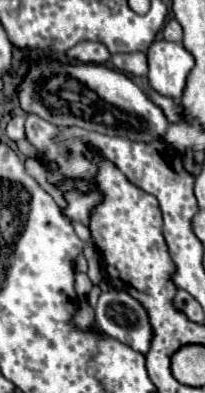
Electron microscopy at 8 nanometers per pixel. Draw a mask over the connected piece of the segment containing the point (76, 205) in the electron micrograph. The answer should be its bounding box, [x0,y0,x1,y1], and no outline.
[64,191,100,225]

